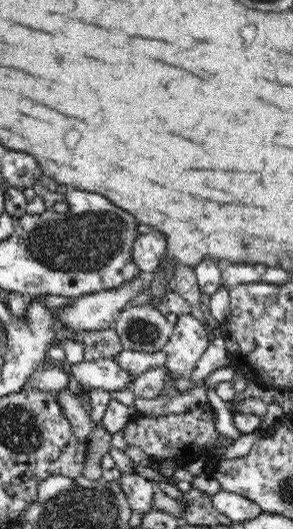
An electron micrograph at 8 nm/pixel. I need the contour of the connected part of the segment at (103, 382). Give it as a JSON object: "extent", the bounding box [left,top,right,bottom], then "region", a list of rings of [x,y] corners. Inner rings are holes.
{"extent":[67,358,134,392],"region":[[[112,358],[84,360],[67,366],[67,369],[84,390],[96,388],[110,392],[124,389],[134,382],[132,376],[124,372]]]}

